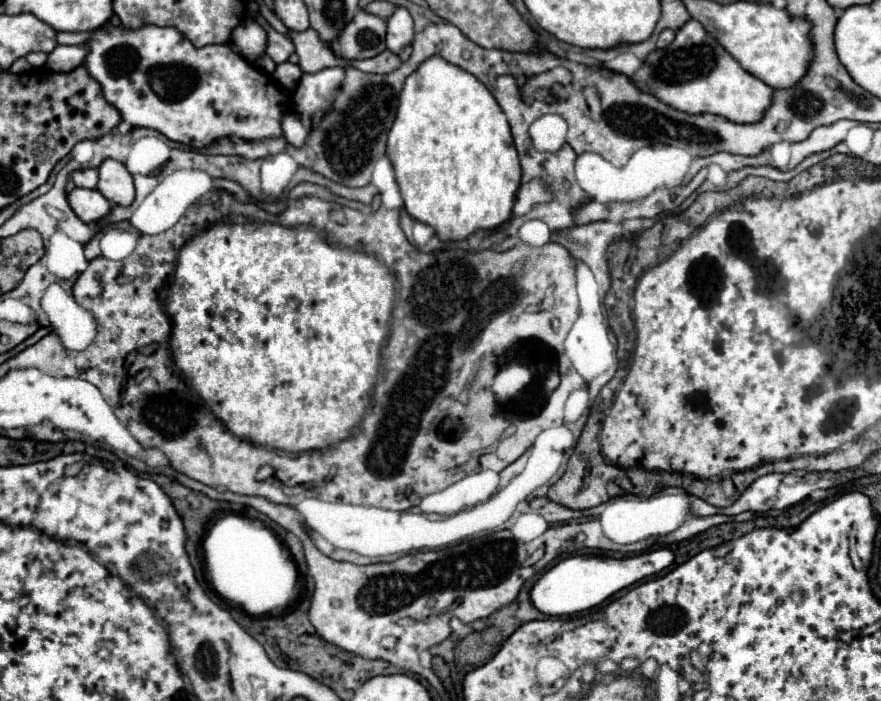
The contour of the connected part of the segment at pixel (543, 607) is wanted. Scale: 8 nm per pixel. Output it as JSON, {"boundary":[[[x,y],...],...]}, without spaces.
{"boundary":[[[654,549],[648,553],[624,557],[624,559],[574,555],[574,557],[562,559],[550,571],[546,571],[532,587],[530,597],[532,597],[534,607],[546,615],[574,615],[574,613],[600,605],[614,593],[622,591],[624,587],[630,587],[632,583],[636,583],[644,577],[660,573],[672,561],[674,561],[674,553],[670,549]]]}

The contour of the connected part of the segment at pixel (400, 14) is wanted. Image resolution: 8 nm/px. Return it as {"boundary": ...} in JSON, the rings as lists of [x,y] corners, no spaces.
{"boundary":[[[398,7],[392,17],[388,17],[388,35],[386,45],[392,53],[400,55],[400,51],[414,41],[414,25],[412,17],[404,7]]]}

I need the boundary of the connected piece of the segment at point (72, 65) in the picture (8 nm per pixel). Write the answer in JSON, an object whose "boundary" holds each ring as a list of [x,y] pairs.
{"boundary":[[[58,45],[50,55],[48,55],[48,69],[52,71],[72,71],[76,69],[86,55],[90,53],[90,49],[84,45]]]}

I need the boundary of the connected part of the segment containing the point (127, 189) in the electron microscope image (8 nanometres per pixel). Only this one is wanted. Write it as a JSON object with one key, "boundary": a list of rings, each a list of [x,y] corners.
{"boundary":[[[106,159],[100,167],[98,167],[98,191],[112,203],[112,205],[122,205],[122,207],[130,207],[134,203],[136,197],[136,189],[134,189],[134,181],[132,175],[128,173],[128,169],[114,161],[114,159]]]}

